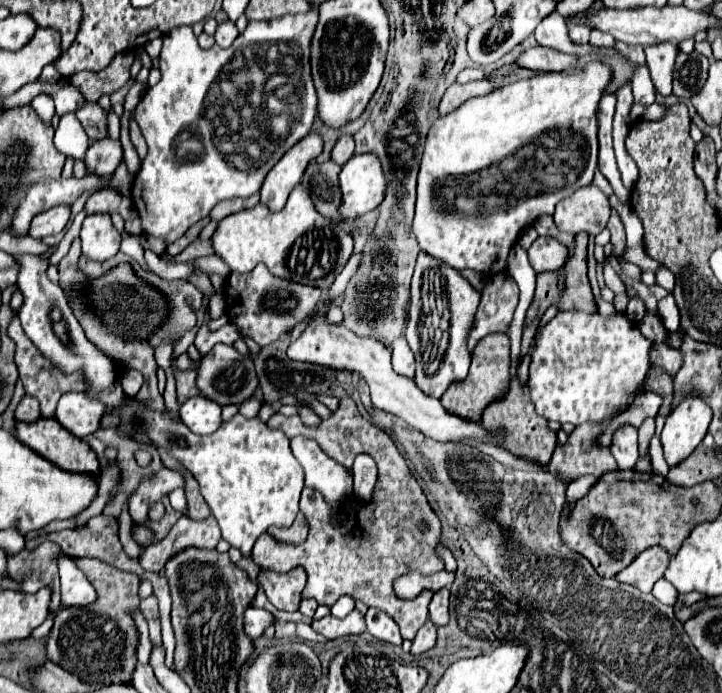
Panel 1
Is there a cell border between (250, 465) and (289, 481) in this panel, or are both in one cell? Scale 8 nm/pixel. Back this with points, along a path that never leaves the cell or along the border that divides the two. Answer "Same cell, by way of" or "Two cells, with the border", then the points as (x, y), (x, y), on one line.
Same cell, by way of (268, 456), (295, 472)

